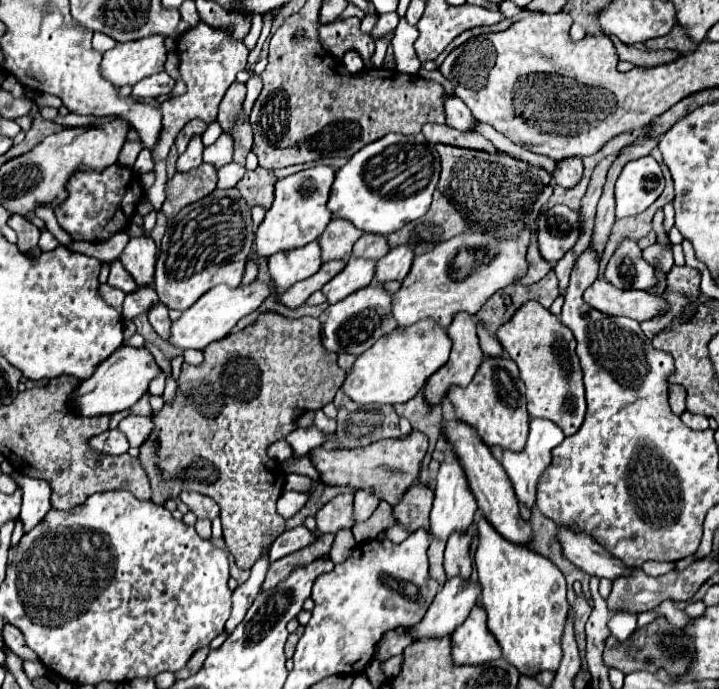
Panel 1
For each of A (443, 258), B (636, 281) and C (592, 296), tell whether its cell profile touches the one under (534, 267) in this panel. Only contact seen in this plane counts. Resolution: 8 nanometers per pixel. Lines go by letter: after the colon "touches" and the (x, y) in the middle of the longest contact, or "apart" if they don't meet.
A: touches (526, 260)
B: apart
C: apart

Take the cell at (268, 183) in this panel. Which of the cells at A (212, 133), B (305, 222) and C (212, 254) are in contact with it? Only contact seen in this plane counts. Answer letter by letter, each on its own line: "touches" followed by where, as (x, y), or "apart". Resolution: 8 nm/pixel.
A: apart
B: touches (274, 195)
C: touches (243, 197)

